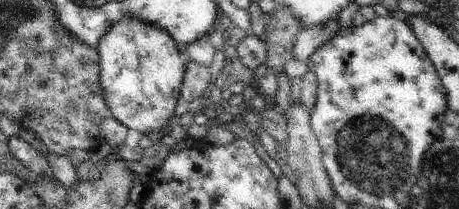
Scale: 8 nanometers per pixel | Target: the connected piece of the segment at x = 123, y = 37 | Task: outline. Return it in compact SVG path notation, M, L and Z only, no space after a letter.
M127 16L116 22L102 36L97 50L99 51L103 96L111 115L123 126L136 129L142 134L160 131L177 114L179 107L177 101L183 84L185 65L188 61L183 54L182 47L166 31Z

